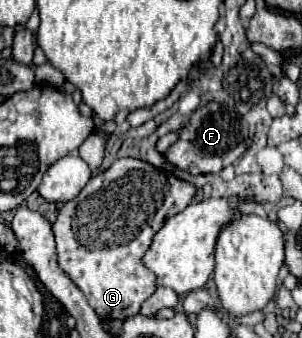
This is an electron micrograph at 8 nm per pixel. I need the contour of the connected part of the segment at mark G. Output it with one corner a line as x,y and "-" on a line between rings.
118,159
104,173
92,177
86,187
70,201
66,201
52,225
56,237
58,265
86,295
88,305
98,313
100,319
126,319
140,311
140,305
156,291
156,277
142,265
142,255
152,243
154,233
164,225
176,203
188,205
194,195
194,187
176,179
174,175
154,169
150,163
140,159

